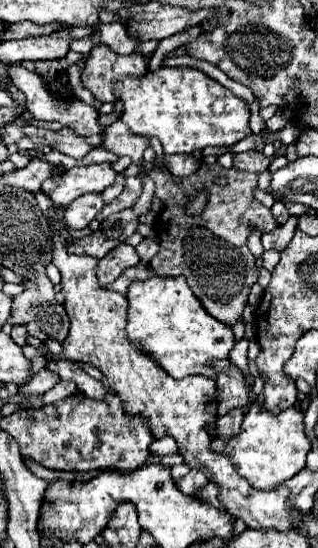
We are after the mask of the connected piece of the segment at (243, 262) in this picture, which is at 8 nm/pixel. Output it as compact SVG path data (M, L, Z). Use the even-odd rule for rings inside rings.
M202 163L200 169L188 177L174 177L166 167L140 171L138 177L140 181L150 177L156 183L156 197L164 203L164 209L156 219L160 251L152 257L150 267L160 277L184 275L206 311L232 327L242 317L250 287L258 281L256 259L248 249L248 237L252 231L270 233L278 227L272 211L254 199L258 173L224 169L218 163ZM218 177L226 177L230 183L226 187L216 185ZM200 187L206 187L210 193L208 205L202 215L190 217L184 213L184 203L188 195Z

